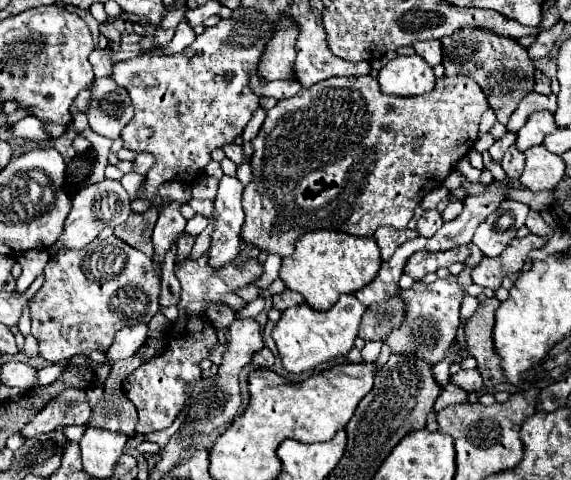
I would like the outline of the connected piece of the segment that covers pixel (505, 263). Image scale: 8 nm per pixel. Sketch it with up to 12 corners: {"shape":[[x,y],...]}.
{"shape":[[534,234],[514,238],[496,258],[482,258],[472,280],[498,290],[502,278],[518,274],[528,252],[542,248],[544,238]]}

